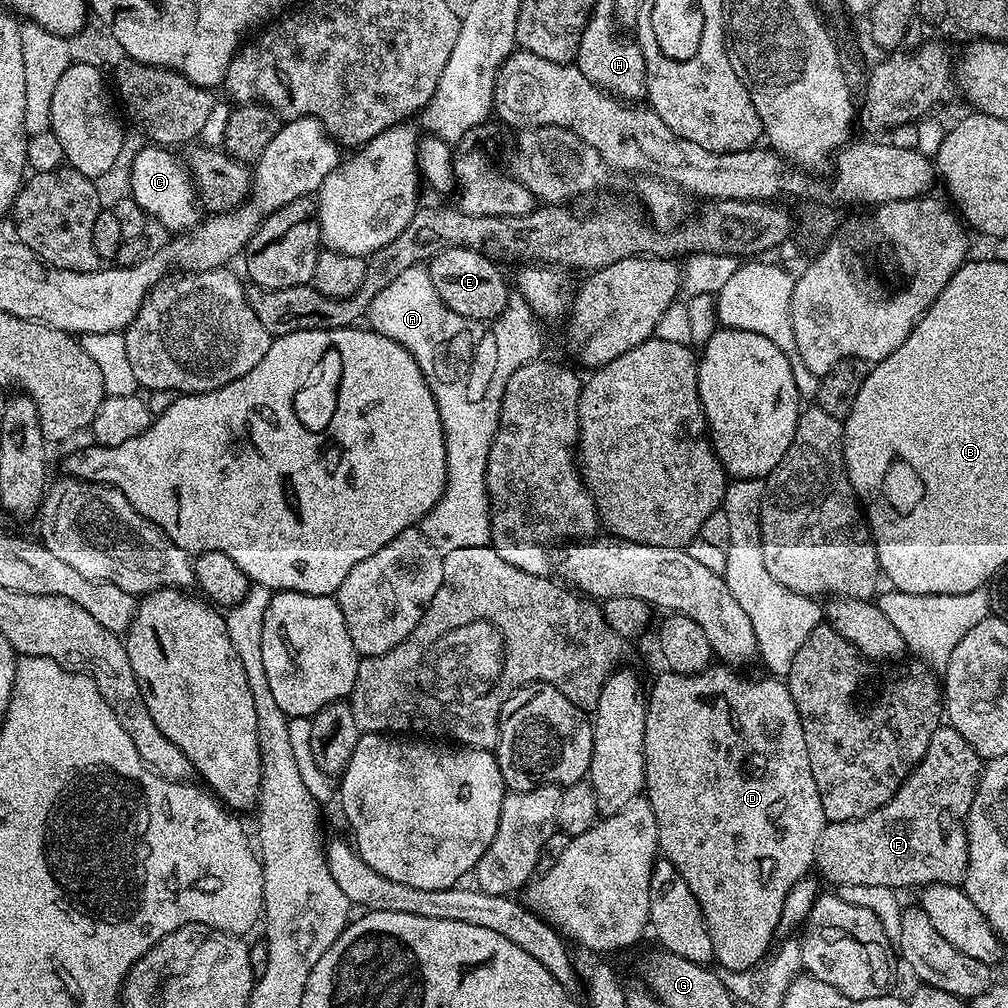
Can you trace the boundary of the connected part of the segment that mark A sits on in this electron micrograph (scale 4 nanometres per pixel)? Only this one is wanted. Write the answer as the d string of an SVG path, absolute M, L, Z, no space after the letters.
M417 266L410 270L402 270L386 290L382 290L368 307L367 323L372 331L398 342L418 362L430 390L434 394L434 402L438 406L438 414L442 418L442 430L446 438L446 474L448 481L444 493L438 503L424 515L418 529L429 540L431 546L443 554L450 550L462 550L462 546L482 546L492 538L492 518L488 506L488 487L486 486L486 462L490 454L490 446L494 442L494 434L500 421L500 403L506 390L506 382L510 382L510 374L524 364L530 364L541 355L544 340L540 337L538 318L530 310L530 306L519 294L509 295L506 310L496 319L487 321L486 327L481 321L462 318L462 314L454 314L442 298L438 298L438 290L434 290L434 282L430 278L427 267Z

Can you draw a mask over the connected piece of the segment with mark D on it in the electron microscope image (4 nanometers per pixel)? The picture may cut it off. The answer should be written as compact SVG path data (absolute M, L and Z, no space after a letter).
M709 666L698 674L689 676L667 670L661 671L661 676L652 684L652 692L650 688L646 696L646 722L644 723L646 726L644 792L654 810L654 818L658 822L659 851L663 859L671 862L678 870L678 874L686 878L686 886L690 886L694 898L698 898L698 906L706 918L715 963L720 963L719 967L728 974L751 973L751 968L756 963L759 965L769 955L773 947L772 935L775 934L776 927L784 916L784 903L787 902L792 887L808 871L810 873L813 871L816 863L816 843L818 838L822 838L822 830L826 823L822 810L822 798L818 798L818 786L814 786L814 774L810 766L810 754L806 750L802 722L787 683L780 678L751 680L740 672L743 671L732 666Z

